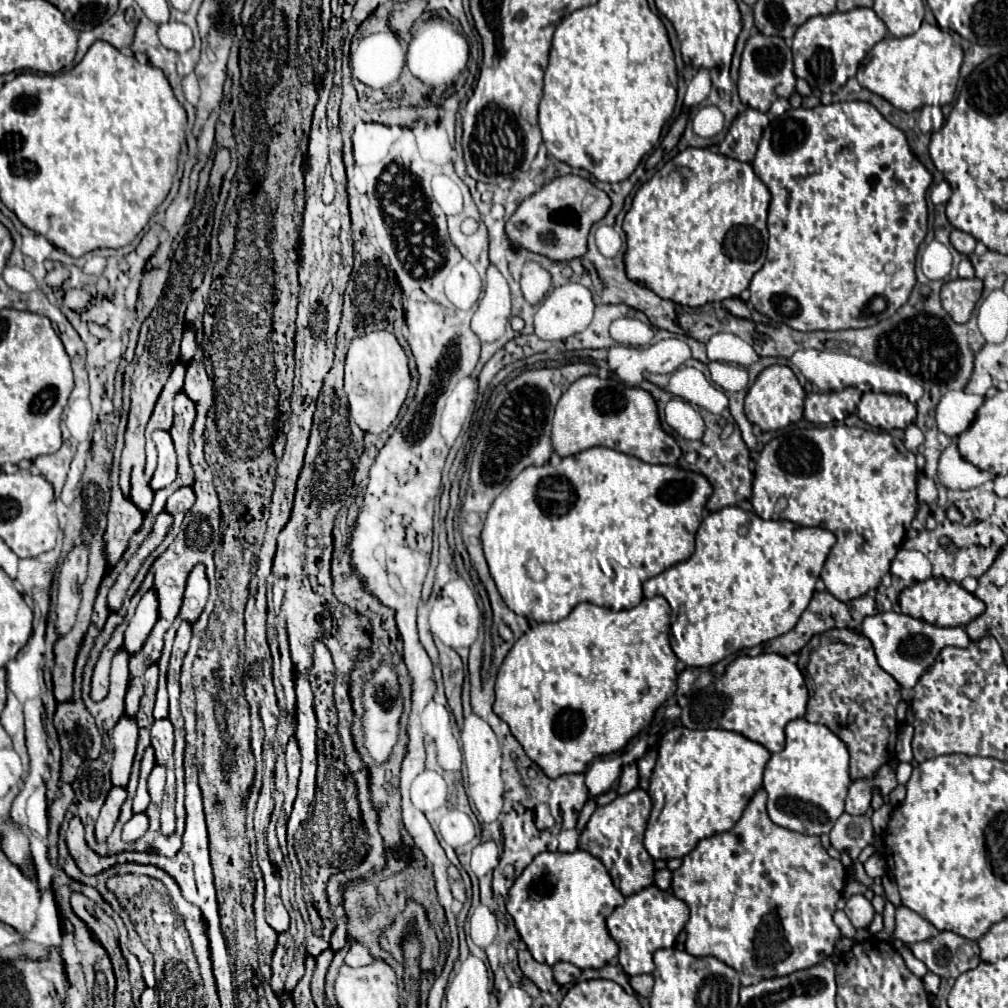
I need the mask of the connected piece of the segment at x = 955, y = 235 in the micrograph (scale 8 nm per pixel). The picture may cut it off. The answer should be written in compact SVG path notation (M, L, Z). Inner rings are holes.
M952 230L950 242L960 254L966 254L966 256L970 256L974 252L974 246L976 246L974 236L970 236L968 232L962 232L962 230Z

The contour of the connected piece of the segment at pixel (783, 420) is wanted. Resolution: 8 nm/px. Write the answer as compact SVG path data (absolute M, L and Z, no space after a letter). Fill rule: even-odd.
M780 364L768 366L758 374L756 382L750 386L746 394L746 418L752 424L758 424L764 432L780 430L802 418L804 396L806 396L804 388L800 386L796 374L788 366L780 366Z

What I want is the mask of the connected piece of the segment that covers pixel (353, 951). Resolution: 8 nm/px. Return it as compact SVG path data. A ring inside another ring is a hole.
M354 940L352 946L350 946L350 950L348 950L348 954L346 954L346 964L358 968L358 966L370 964L370 960L372 960L372 956L370 956L368 948L364 944L360 944L358 940Z

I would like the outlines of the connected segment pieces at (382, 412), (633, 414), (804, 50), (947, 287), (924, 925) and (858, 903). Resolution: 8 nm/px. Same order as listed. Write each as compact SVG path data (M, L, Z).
M374 330L352 340L346 356L344 392L348 396L350 416L364 432L372 434L384 432L398 416L398 410L406 400L408 388L410 388L408 358L392 332Z
M592 374L582 376L574 384L570 384L570 388L558 400L558 406L556 406L556 412L554 412L554 422L552 422L552 446L554 446L556 454L562 456L562 458L584 452L592 446L614 448L614 450L620 450L624 454L636 456L636 458L640 458L648 464L676 464L682 456L678 442L662 430L658 410L656 410L656 402L654 402L650 392L646 392L642 388L622 386L614 378L602 380L602 378L592 376Z
M854 8L850 12L814 16L794 34L794 72L812 88L822 90L824 94L834 94L848 82L848 78L856 76L856 70L868 50L886 36L888 30L872 8Z
M952 280L942 286L942 308L952 316L954 322L968 322L976 302L982 296L982 280Z
M906 906L896 908L896 928L892 932L892 940L902 940L910 946L934 936L938 936L938 930L928 920L924 920Z
M856 894L852 896L848 902L846 902L846 908L844 908L846 916L850 918L850 922L854 924L854 928L868 928L868 924L872 922L874 918L874 908L870 904L870 900L866 900L862 894Z

